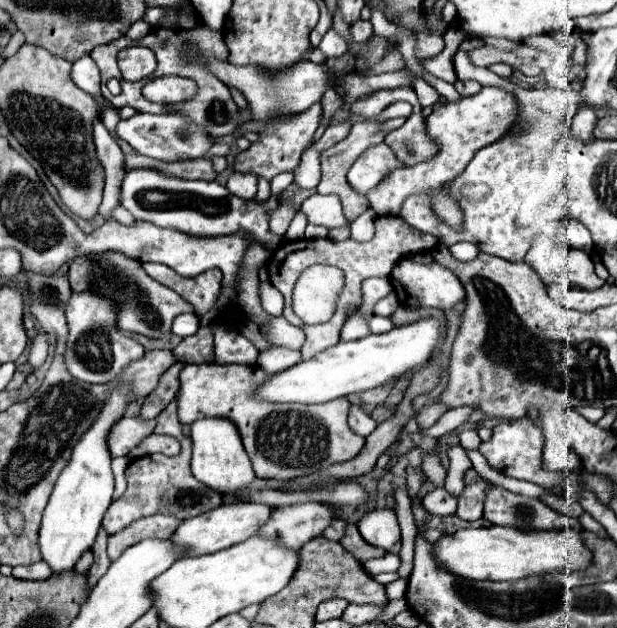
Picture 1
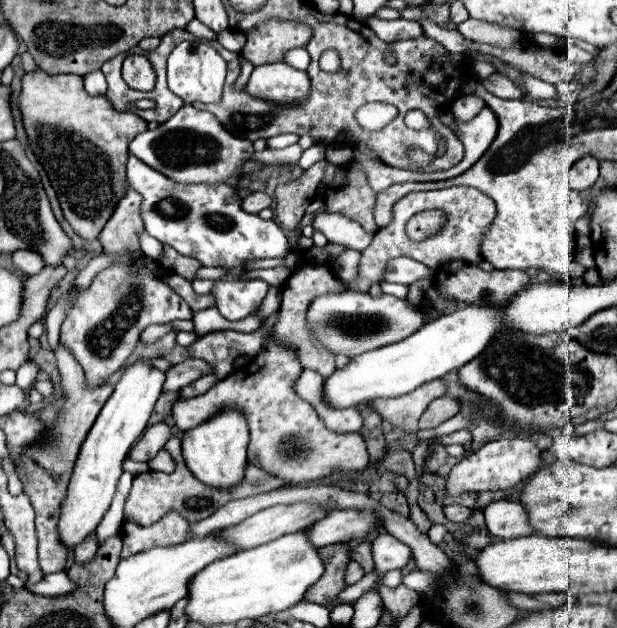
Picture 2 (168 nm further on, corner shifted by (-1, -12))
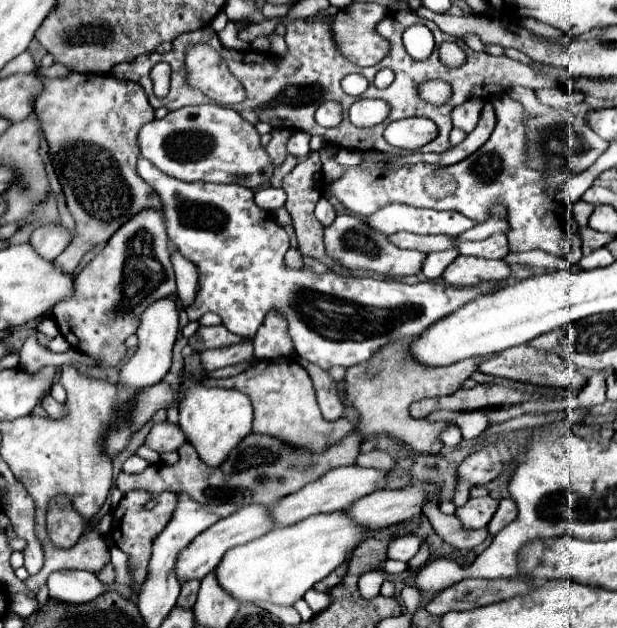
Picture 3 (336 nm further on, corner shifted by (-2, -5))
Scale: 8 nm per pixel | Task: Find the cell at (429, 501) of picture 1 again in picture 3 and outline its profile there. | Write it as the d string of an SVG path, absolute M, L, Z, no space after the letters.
M491 495L477 497L477 499L471 497L465 507L455 511L455 515L461 519L465 529L481 529L481 527L487 527L493 513L497 511L497 505L499 501L493 499Z

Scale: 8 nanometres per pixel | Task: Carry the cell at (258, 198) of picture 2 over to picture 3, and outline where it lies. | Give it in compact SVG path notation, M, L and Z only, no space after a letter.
M261 187L261 189L255 193L255 203L257 203L261 209L269 211L269 213L277 211L279 207L283 207L285 201L287 201L287 195L285 195L283 189Z

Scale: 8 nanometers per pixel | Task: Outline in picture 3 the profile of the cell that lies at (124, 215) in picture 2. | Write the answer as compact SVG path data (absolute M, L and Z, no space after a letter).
M153 209L139 213L107 241L103 251L77 275L75 297L53 309L53 319L73 349L101 359L105 367L125 359L125 339L135 333L143 309L159 297L177 293L169 247L165 221Z

